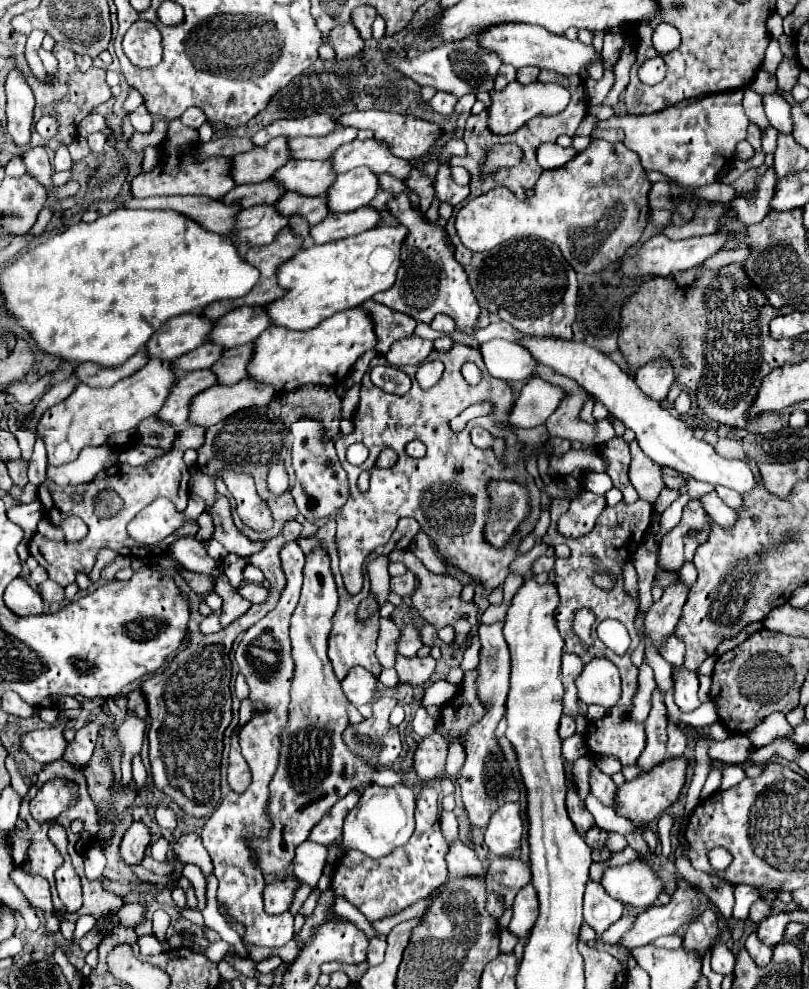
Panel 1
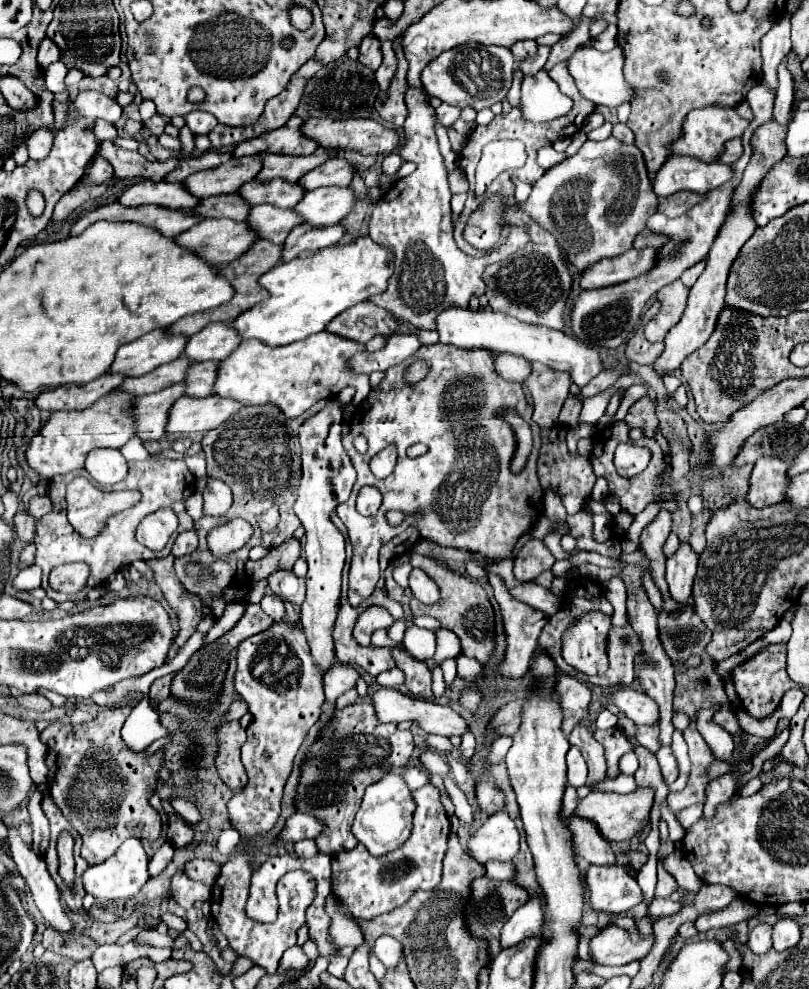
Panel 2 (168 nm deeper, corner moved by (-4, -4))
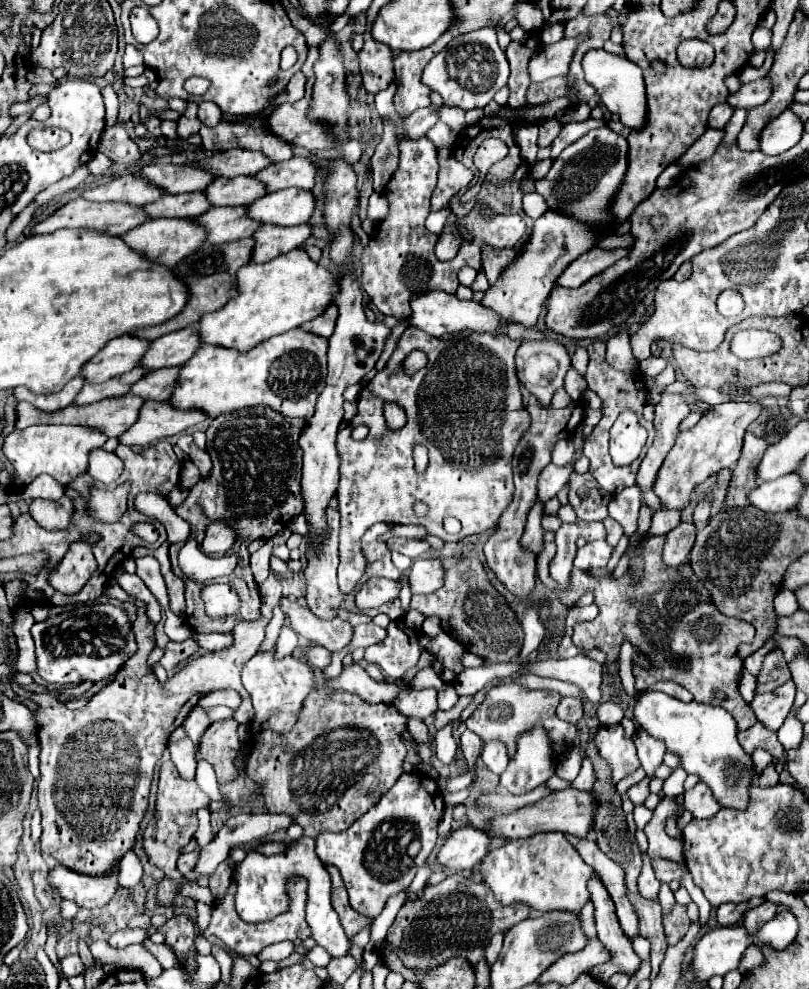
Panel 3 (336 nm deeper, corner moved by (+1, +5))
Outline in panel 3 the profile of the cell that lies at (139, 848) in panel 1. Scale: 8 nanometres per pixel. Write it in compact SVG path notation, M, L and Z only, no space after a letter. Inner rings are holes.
M57 865L49 873L49 881L61 899L73 899L79 907L99 909L107 905L119 889L119 865L99 877L87 877L85 873L75 873L65 865Z

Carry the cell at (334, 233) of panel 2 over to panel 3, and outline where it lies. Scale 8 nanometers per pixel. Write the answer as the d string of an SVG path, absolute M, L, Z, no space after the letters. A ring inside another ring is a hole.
M309 223L297 227L279 227L279 225L263 225L255 235L253 263L267 263L281 253L287 253L295 247L301 247L313 235L313 227Z

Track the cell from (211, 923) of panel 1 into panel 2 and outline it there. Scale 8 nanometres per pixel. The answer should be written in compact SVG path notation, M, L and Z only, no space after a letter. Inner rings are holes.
M229 828L220 834L216 843L217 850L221 854L229 854L236 848L240 841L238 831Z

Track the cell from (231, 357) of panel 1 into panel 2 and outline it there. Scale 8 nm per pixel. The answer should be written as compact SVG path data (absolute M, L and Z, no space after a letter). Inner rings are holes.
M196 362L196 366L190 366L184 378L186 396L200 398L212 394L212 380L216 376L216 362Z

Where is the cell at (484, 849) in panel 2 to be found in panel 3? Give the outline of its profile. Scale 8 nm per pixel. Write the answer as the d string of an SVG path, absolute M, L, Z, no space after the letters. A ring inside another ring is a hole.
M475 825L461 827L445 839L437 853L437 863L443 865L447 873L461 873L465 869L471 871L489 853L489 845L491 837L483 829Z

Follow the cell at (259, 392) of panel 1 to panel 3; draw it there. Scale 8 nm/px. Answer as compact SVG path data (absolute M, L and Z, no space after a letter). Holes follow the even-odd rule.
M145 401L139 421L121 437L123 445L147 447L149 443L183 433L185 429L205 421L197 409L175 409L169 401Z

